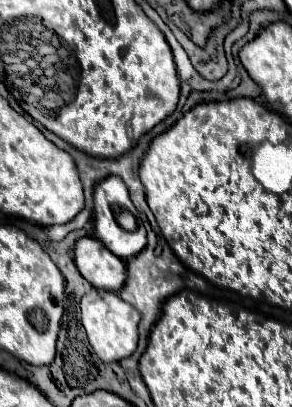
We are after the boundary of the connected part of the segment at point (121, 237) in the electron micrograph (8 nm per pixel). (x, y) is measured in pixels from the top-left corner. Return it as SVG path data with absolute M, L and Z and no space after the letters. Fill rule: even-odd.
M106 177L102 179L100 183L96 183L94 187L94 231L96 231L96 237L114 253L118 255L120 259L130 259L134 255L138 255L144 247L146 247L146 229L144 225L140 223L140 217L138 217L138 211L136 207L132 205L130 201L130 195L128 195L128 189L124 187L124 181L120 177ZM128 211L130 215L136 217L136 223L138 227L134 231L126 231L120 223L118 223L118 215Z

